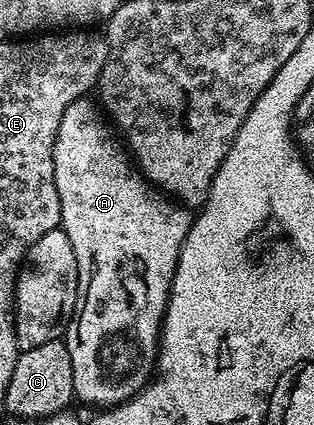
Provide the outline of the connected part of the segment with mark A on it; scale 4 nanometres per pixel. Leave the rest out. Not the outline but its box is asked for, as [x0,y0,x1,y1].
[53,96,193,407]

